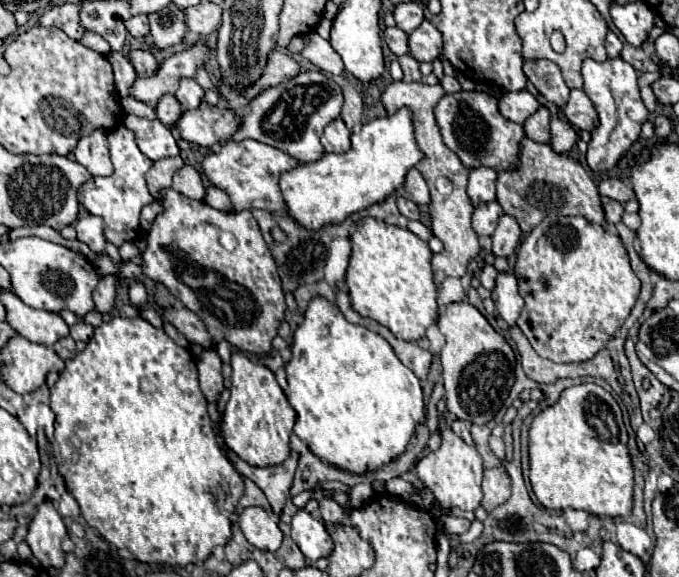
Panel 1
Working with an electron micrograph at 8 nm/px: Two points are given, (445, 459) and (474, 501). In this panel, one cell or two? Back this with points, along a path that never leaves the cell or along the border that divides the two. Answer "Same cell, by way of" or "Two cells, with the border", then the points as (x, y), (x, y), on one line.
Same cell, by way of (454, 476)

